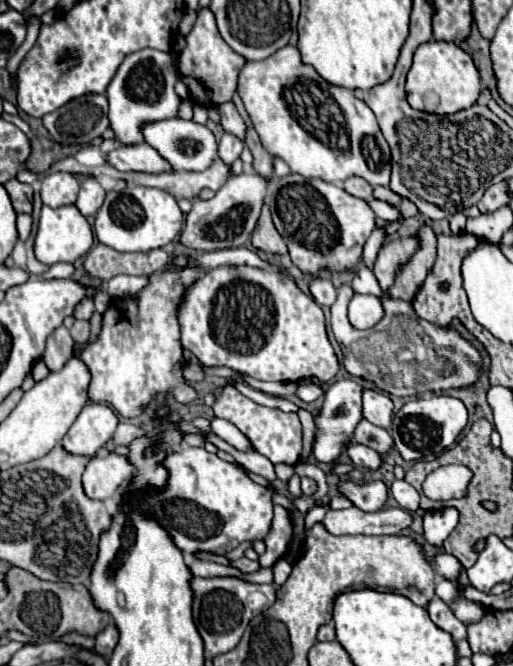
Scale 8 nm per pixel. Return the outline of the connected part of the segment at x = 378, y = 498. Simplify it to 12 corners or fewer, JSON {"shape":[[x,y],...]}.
{"shape":[[384,482],[352,484],[340,490],[364,512],[376,512],[388,498]]}

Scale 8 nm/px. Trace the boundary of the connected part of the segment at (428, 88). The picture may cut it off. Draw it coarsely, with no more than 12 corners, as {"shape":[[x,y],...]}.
{"shape":[[430,40],[406,78],[412,108],[476,104],[480,72],[458,44]]}

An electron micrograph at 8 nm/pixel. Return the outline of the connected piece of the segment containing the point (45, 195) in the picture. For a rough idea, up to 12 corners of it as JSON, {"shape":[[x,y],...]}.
{"shape":[[68,172],[42,180],[42,202],[50,208],[74,204],[80,182]]}

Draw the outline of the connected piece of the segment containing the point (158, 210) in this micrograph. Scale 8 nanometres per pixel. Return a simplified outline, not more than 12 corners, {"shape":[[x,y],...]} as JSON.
{"shape":[[108,192],[96,238],[120,252],[172,242],[184,224],[174,196]]}

